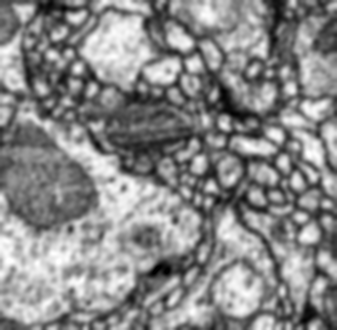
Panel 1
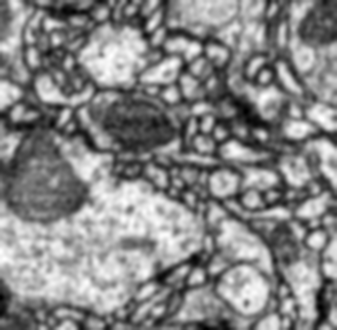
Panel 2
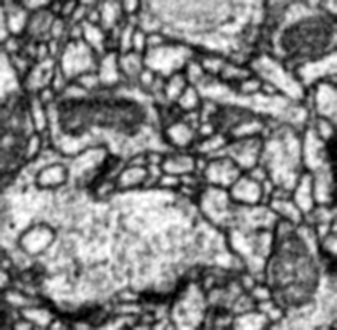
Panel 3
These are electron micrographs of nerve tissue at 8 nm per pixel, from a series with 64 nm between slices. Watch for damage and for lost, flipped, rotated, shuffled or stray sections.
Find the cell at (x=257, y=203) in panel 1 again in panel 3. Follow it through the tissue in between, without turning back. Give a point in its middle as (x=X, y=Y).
(x=246, y=191)

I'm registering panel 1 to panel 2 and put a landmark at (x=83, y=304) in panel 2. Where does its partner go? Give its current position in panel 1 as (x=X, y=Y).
(x=81, y=308)

